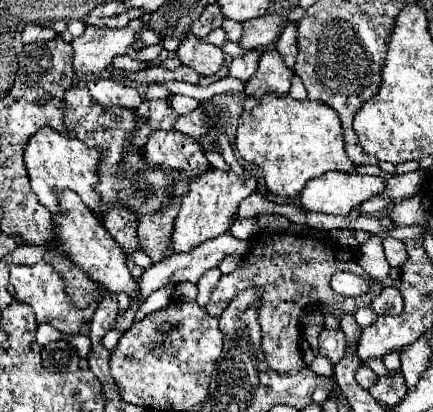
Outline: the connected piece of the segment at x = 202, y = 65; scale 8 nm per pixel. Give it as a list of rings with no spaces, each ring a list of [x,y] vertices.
[[[195,36],[187,38],[179,46],[177,56],[179,56],[183,66],[189,66],[199,76],[213,76],[213,74],[217,74],[217,70],[225,62],[225,54],[221,52],[221,48],[217,48],[213,44],[207,44],[201,38],[195,38]]]

